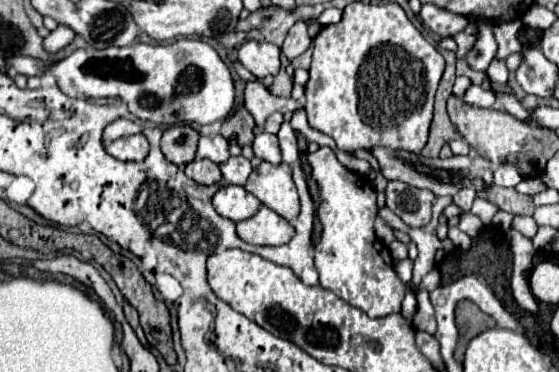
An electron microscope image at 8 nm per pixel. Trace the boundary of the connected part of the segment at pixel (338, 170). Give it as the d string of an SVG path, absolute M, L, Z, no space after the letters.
M319 147L315 153L307 155L307 161L313 169L311 177L319 185L317 217L323 225L323 233L321 241L315 245L315 267L321 287L333 291L349 305L359 307L369 317L399 313L405 285L395 275L387 245L375 237L373 221L377 203L371 183L343 167L331 147Z

